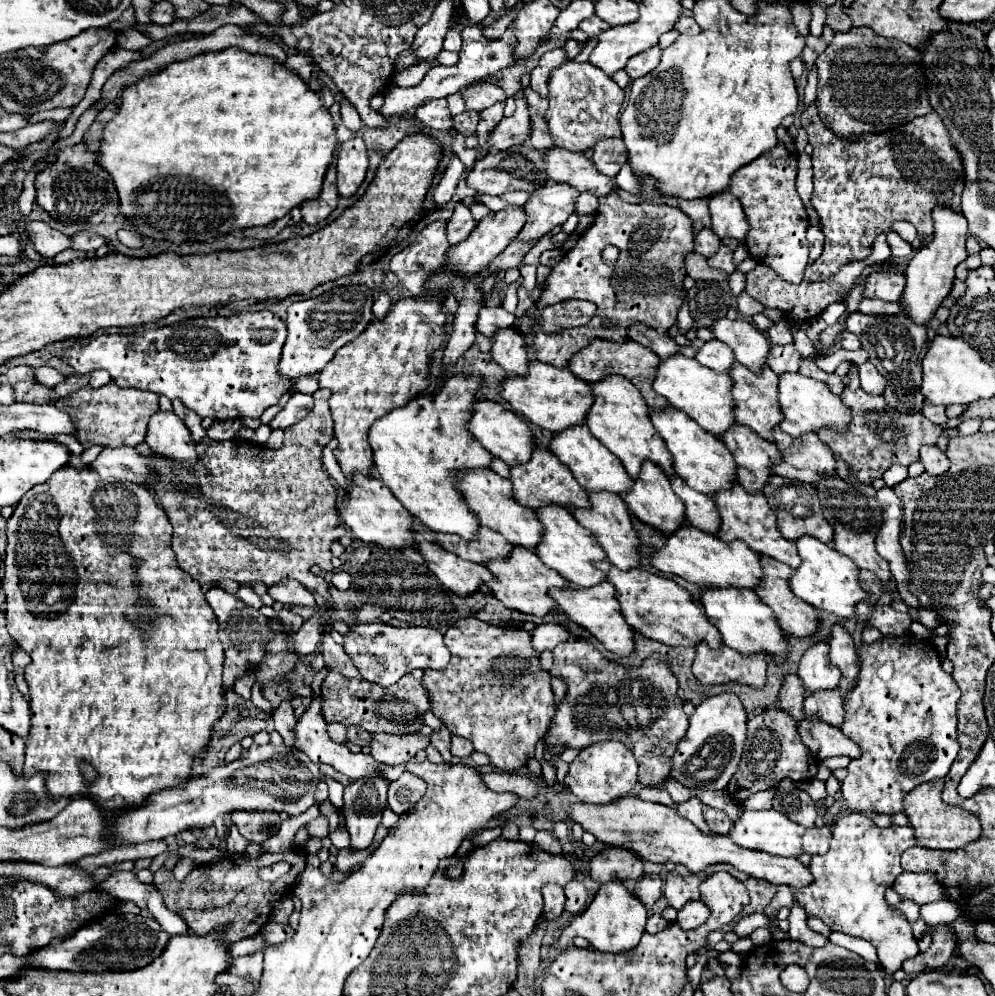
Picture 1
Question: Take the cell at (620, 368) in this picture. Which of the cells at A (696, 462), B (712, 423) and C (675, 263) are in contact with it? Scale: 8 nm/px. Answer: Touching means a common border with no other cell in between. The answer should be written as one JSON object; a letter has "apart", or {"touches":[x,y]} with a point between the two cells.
{"A":{"touches":[659,409]},"B":{"touches":[654,389]},"C":{"touches":[580,351]}}

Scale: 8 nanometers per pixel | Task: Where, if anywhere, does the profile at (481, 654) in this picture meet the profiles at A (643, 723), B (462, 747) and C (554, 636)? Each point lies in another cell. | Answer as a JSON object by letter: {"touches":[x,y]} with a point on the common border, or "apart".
{"A":{"touches":[551,719]},"B":{"touches":[467,739]},"C":{"touches":[531,644]}}

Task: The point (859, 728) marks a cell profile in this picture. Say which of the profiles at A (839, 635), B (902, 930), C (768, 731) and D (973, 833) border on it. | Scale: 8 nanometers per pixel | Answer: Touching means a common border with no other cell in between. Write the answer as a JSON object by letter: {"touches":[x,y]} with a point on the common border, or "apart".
{"A":{"touches":[860,667]},"B":{"touches":[859,812]},"C":"apart","D":{"touches":[916,787]}}

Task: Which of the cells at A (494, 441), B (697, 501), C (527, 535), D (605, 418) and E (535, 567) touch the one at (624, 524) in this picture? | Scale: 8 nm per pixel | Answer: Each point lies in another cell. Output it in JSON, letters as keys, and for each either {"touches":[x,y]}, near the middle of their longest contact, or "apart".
{"A":"apart","B":"apart","C":"apart","D":"apart","E":"apart"}

